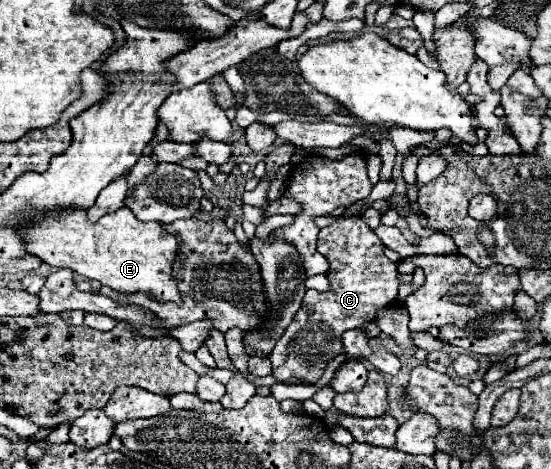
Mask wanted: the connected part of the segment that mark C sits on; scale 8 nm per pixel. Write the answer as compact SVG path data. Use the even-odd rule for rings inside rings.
M360 214L338 218L330 226L320 228L318 252L330 262L330 290L306 290L302 308L270 354L272 374L278 380L290 380L292 376L298 376L310 384L320 380L326 364L342 352L342 332L358 328L364 322L372 322L376 312L398 296L400 282L396 264L386 258L382 240Z

